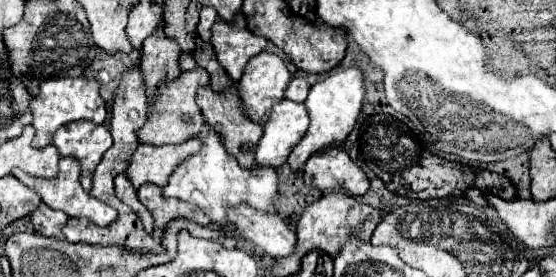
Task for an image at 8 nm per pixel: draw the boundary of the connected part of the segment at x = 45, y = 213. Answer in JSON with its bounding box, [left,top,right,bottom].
[31,203,69,237]

